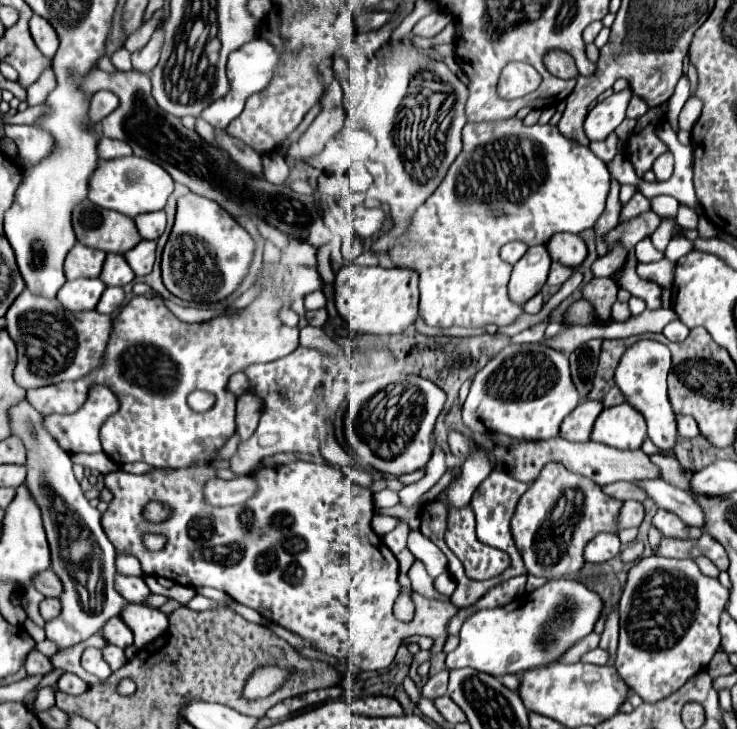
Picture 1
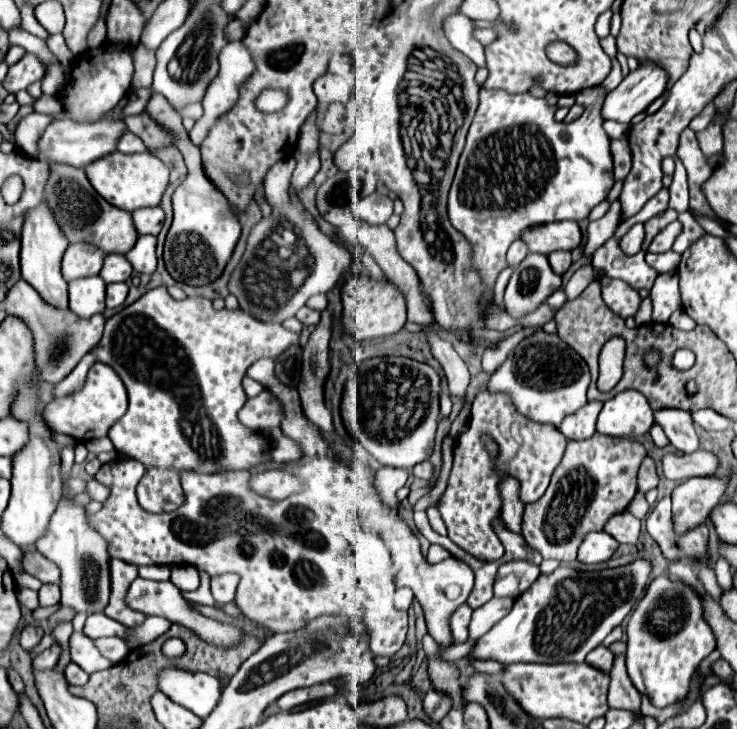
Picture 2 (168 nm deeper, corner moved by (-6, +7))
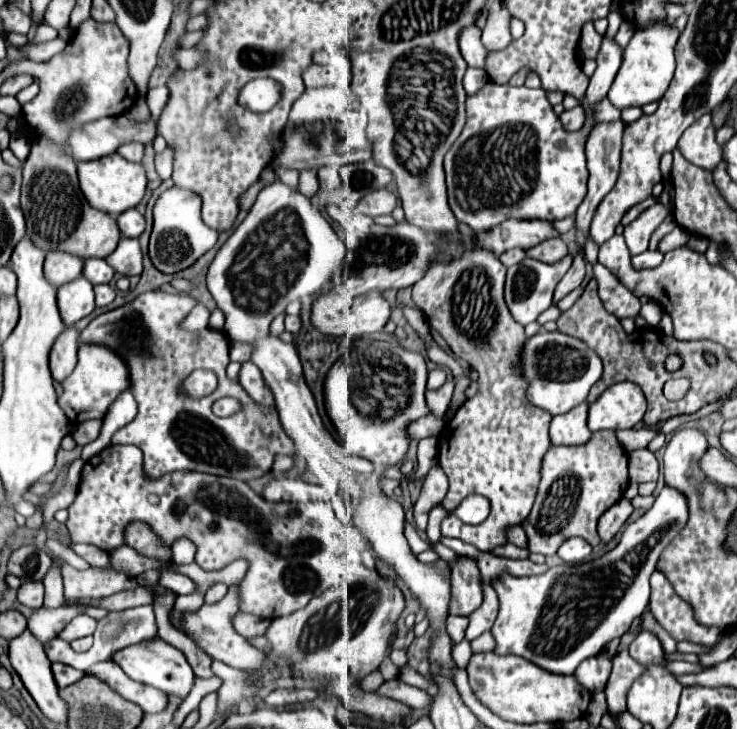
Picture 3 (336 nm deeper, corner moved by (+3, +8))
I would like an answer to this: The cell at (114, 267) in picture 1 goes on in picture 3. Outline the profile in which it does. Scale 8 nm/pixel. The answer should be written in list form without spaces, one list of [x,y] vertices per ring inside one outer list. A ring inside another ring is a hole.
[[[85,259],[85,265],[83,265],[83,277],[87,281],[91,281],[93,285],[99,285],[99,283],[109,283],[113,279],[115,271],[107,265],[105,259]]]

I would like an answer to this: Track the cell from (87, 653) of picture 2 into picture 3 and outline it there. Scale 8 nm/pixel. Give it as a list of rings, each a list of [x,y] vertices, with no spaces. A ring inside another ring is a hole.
[[[141,605],[141,607],[133,607],[133,609],[125,609],[125,611],[111,611],[105,619],[97,621],[97,629],[93,633],[93,647],[85,653],[75,653],[71,649],[69,643],[65,643],[63,639],[51,639],[49,643],[45,643],[45,653],[49,657],[51,663],[59,661],[63,665],[71,665],[75,669],[85,671],[87,667],[91,667],[97,661],[107,661],[109,655],[121,647],[129,647],[133,643],[139,643],[147,637],[155,637],[157,635],[157,623],[155,623],[155,615],[153,615],[153,607],[151,605]]]

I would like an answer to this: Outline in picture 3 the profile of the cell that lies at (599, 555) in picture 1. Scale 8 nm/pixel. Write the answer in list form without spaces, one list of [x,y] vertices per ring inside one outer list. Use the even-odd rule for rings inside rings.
[[[567,539],[557,551],[557,555],[565,563],[581,563],[589,553],[591,553],[591,547],[589,543],[585,543],[585,539]]]

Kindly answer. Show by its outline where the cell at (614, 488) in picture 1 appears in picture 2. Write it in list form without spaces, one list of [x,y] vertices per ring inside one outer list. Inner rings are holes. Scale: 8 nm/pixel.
[[[646,456],[646,460],[642,462],[640,470],[638,470],[638,492],[648,492],[652,488],[656,488],[658,484],[658,474],[656,474],[656,468],[654,468],[654,462],[652,458]]]

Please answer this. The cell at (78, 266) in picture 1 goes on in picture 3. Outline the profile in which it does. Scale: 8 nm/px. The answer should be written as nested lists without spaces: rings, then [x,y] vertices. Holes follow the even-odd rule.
[[[51,251],[45,257],[43,271],[45,271],[45,279],[53,287],[61,287],[81,275],[83,259],[69,253],[61,253],[61,251]]]

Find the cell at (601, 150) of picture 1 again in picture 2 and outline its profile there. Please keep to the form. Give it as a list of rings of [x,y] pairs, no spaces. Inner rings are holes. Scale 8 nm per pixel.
[[[606,120],[606,122],[604,122],[604,132],[608,134],[610,140],[614,140],[614,138],[624,138],[626,132],[628,132],[628,126],[626,126],[626,124],[620,124],[620,122]]]

